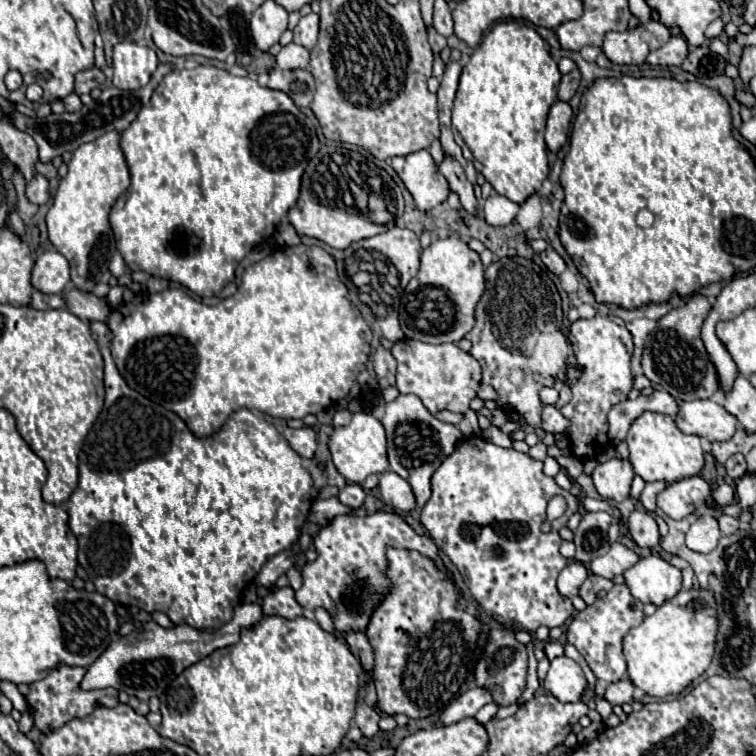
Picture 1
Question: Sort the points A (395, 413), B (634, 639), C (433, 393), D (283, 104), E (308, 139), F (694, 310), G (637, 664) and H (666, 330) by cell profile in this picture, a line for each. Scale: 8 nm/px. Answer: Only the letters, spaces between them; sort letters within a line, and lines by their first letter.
A
B G
C
D E
F H

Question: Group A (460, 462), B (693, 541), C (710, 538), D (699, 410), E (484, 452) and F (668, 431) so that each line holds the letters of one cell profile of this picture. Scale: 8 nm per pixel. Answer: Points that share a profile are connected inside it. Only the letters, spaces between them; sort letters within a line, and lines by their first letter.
A E
B C
D
F

